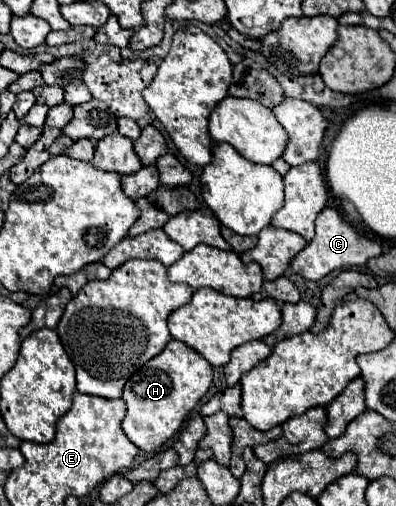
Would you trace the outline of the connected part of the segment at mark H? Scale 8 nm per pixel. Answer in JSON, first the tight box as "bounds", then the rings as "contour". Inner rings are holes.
{"bounds":[123,339,213,453],"contour":[[[171,339],[167,347],[147,361],[123,387],[123,401],[127,403],[127,415],[123,419],[123,433],[141,451],[153,453],[161,449],[183,425],[183,419],[209,391],[213,383],[211,365],[185,343]]]}

